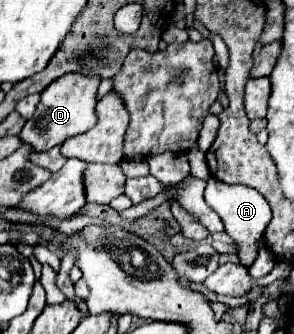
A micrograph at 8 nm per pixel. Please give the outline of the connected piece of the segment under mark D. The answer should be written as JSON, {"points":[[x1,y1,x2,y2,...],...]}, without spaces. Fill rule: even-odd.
{"points":[[69,72,61,78,53,80,43,92,41,102,31,120,23,126,19,138,25,144,31,144,37,152,45,152,57,144,63,144,67,138,87,132,97,122,97,88,101,84,101,76,87,76,81,72]]}

